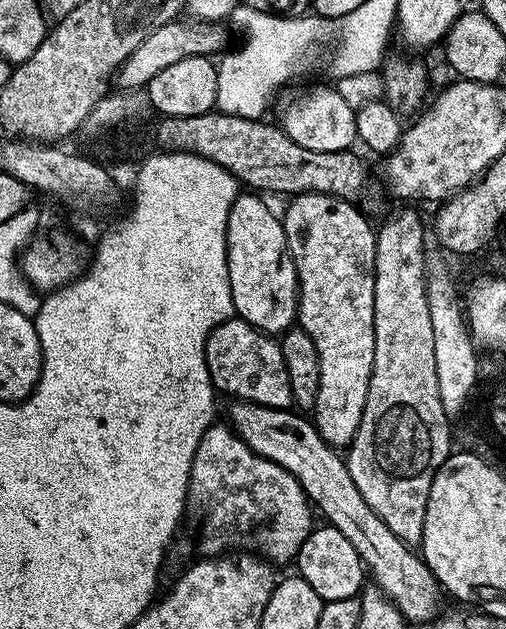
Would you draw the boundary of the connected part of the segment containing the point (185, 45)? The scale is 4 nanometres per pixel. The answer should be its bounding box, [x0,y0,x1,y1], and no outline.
[115,18,229,90]

